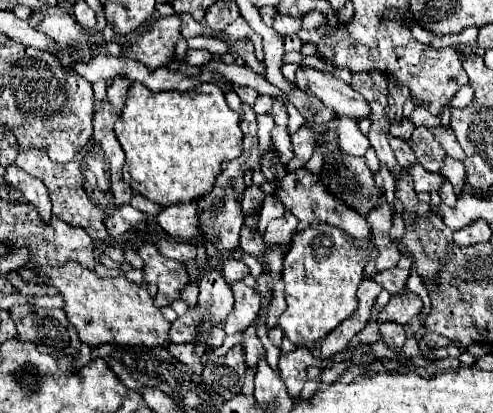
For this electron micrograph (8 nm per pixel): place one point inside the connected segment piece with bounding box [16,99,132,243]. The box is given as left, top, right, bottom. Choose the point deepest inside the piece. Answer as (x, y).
(90, 187)

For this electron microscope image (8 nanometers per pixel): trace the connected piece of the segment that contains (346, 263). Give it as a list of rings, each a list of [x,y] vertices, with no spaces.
[[[328,223],[296,231],[284,257],[282,281],[286,283],[288,307],[278,319],[284,335],[296,347],[310,347],[350,317],[358,309],[356,291],[364,279],[364,267],[377,256],[378,250],[371,241],[358,241]]]

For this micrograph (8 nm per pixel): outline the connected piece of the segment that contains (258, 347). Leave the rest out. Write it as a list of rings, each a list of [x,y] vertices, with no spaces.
[[[250,325],[244,333],[242,333],[242,347],[244,347],[244,353],[246,353],[246,365],[256,371],[256,361],[264,359],[266,351],[264,351],[264,345],[260,341],[260,337],[256,335],[256,325]]]

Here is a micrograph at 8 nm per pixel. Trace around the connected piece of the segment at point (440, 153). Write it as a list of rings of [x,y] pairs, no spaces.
[[[424,125],[416,127],[408,141],[410,141],[410,147],[412,147],[418,163],[422,163],[426,171],[438,173],[446,153],[444,153],[442,145],[434,139],[432,127],[424,127]]]

